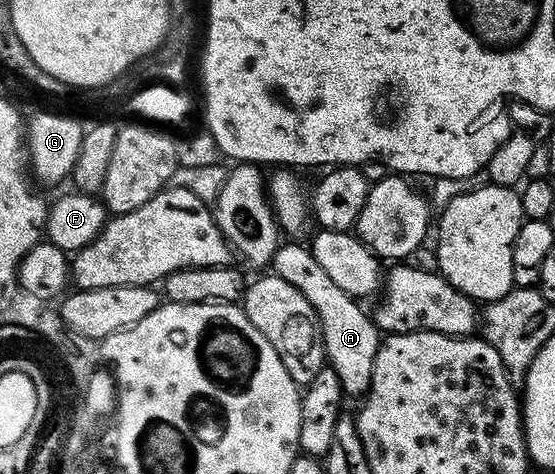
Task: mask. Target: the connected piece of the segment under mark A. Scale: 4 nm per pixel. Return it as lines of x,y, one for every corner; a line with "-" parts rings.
284,243
272,256
271,272
275,276
286,279
286,283
298,287
306,299
310,299
310,307
316,312
316,322
320,325
320,334
324,340
324,356
327,364
338,375
340,386
349,398
359,398
367,393
372,382
374,359
380,350
382,330
375,320
363,309
357,298
347,294
341,287
326,275
325,268
314,259
311,248
307,244

